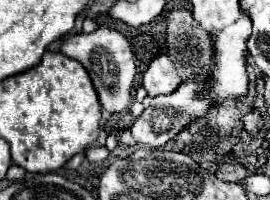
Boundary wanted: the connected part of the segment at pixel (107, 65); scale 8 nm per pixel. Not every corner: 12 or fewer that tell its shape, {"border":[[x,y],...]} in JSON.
{"border":[[99,27],[63,41],[89,73],[107,113],[131,113],[129,41]]}

